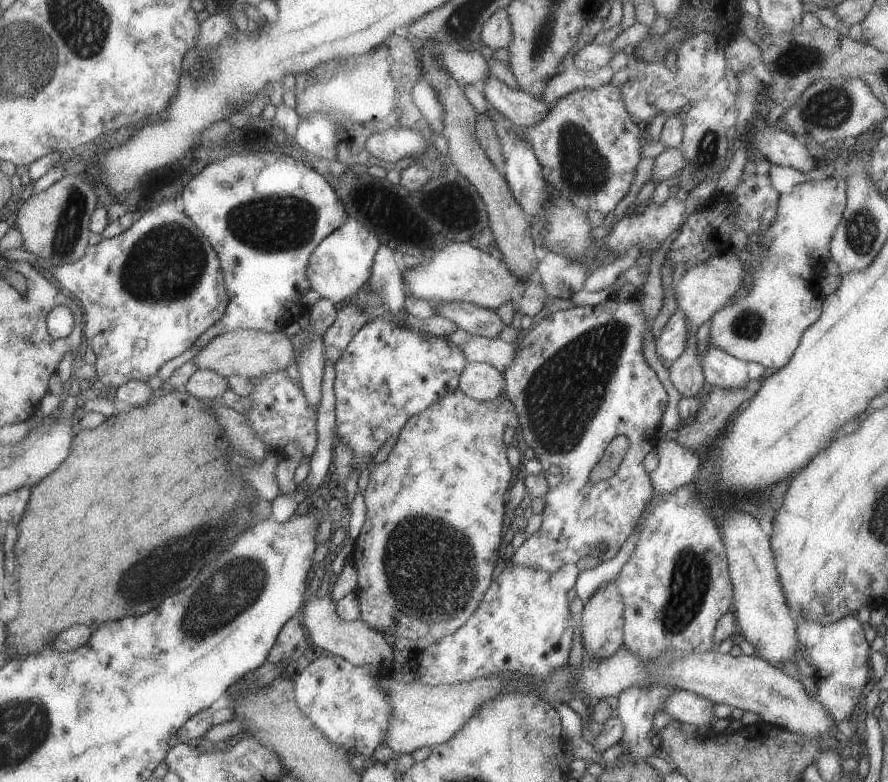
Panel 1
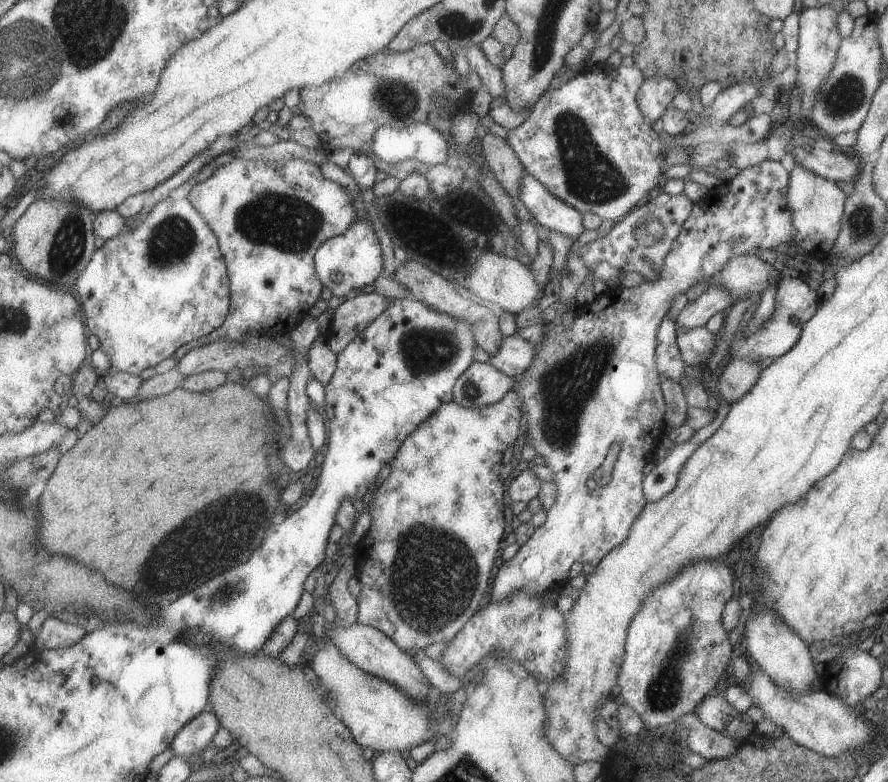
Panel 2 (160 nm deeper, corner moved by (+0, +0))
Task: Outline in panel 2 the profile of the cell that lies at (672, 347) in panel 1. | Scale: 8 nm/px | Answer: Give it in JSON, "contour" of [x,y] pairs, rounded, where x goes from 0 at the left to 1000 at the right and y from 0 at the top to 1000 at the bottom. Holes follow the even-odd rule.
{"contour":[[[798,366],[789,379],[775,386],[760,407],[761,422],[793,418],[806,399],[816,402],[829,385],[812,366]]]}

